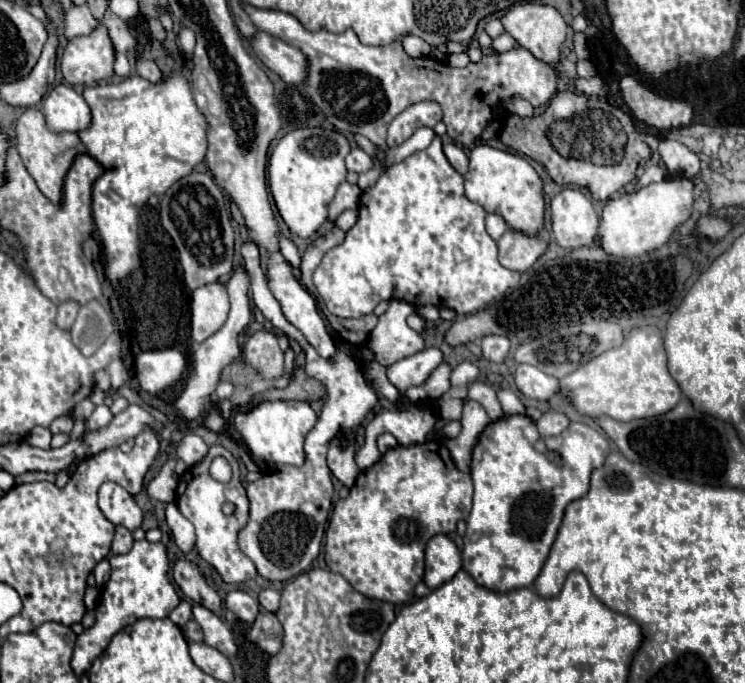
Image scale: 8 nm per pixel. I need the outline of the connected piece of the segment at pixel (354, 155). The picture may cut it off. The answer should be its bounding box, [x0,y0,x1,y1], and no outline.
[347,148,371,172]

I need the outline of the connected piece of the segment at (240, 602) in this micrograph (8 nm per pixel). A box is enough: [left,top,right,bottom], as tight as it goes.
[225,590,259,624]

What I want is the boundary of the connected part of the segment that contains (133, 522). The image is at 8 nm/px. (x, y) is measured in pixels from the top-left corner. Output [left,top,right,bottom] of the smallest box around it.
[99,482,143,530]

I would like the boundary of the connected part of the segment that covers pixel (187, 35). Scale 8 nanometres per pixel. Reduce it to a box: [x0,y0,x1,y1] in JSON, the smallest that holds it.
[179,28,195,56]

